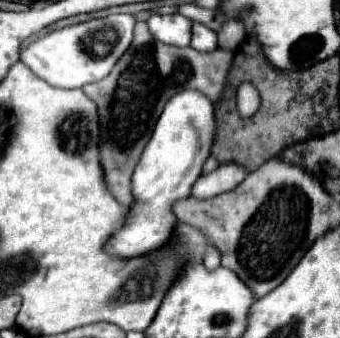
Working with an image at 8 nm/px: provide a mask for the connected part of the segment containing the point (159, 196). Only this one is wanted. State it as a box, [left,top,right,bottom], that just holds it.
[107,90,215,256]

